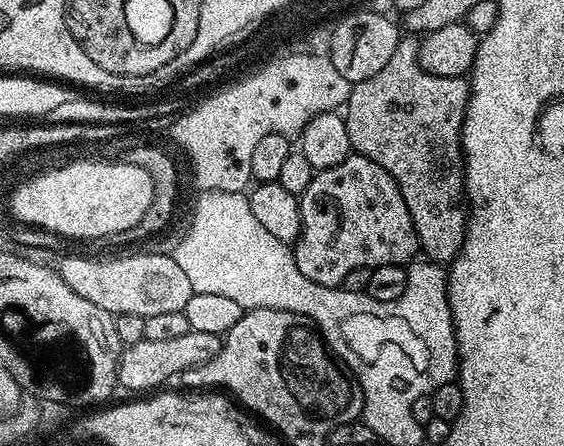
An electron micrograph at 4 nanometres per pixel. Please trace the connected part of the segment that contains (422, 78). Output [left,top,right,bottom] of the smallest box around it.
[343,36,470,263]

